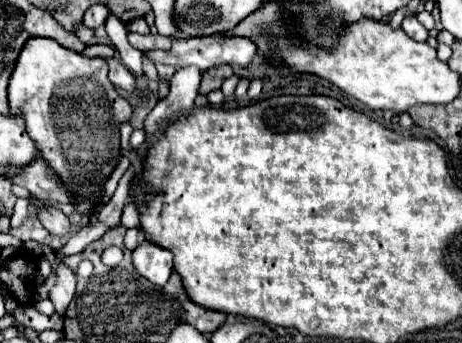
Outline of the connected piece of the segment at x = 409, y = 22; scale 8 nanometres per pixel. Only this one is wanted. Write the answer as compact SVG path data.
M405 16L405 18L403 18L401 28L405 30L405 34L407 34L409 38L419 40L419 42L425 42L425 40L427 40L427 36L429 36L429 32L427 32L427 30L425 30L425 26L417 20L417 16Z

